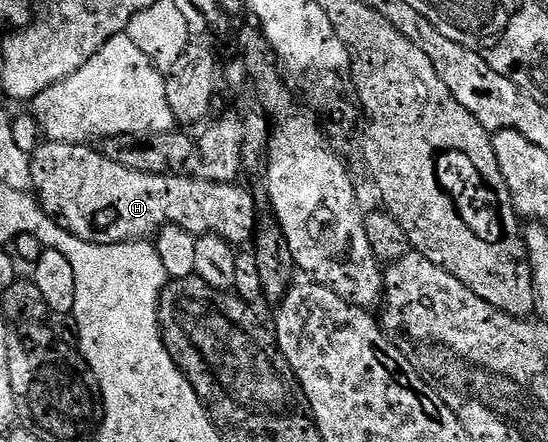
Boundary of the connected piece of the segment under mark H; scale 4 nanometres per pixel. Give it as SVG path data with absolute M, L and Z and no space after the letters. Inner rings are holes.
M47 140L39 144L30 158L33 192L44 212L57 221L72 235L97 245L119 245L125 241L141 241L157 234L165 225L175 225L184 231L201 235L217 233L235 247L251 240L259 224L258 209L254 197L246 189L237 189L237 184L221 185L218 181L204 181L190 175L148 175L140 171L128 171L120 163L112 163L97 148L86 143Z

